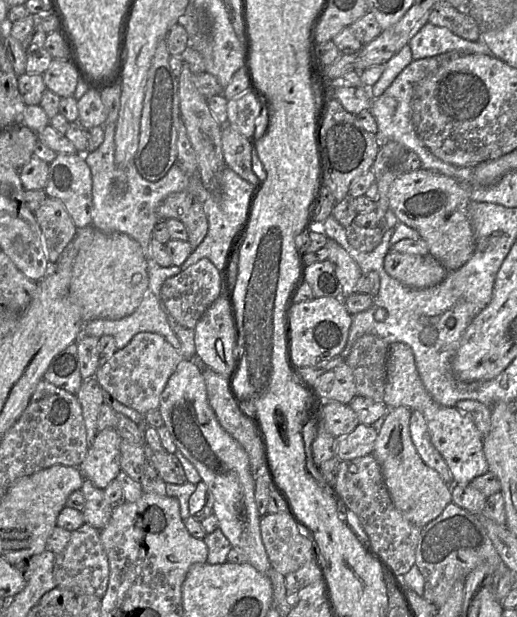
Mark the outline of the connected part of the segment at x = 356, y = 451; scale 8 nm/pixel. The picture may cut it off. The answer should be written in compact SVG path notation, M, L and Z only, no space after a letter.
M359 424L351 433L335 439L335 457L339 460L352 460L370 455L378 430L373 426Z

